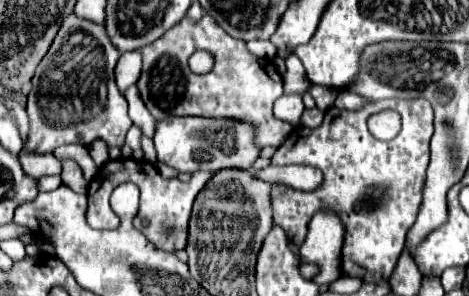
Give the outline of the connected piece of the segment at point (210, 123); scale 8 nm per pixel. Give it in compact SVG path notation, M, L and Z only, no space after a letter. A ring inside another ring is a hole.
M168 117L156 125L154 145L158 151L158 161L182 173L194 173L198 169L214 173L228 167L248 169L254 165L254 161L260 157L262 151L262 147L256 143L256 129L248 121L228 119L228 117Z

